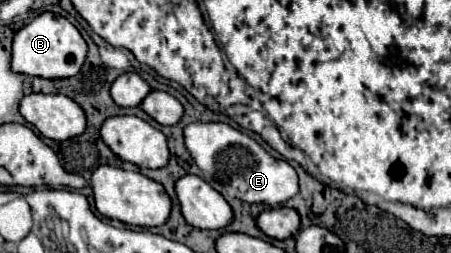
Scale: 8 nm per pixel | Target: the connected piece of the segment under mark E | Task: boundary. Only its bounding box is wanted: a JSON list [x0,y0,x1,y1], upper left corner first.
[184,123,300,207]

